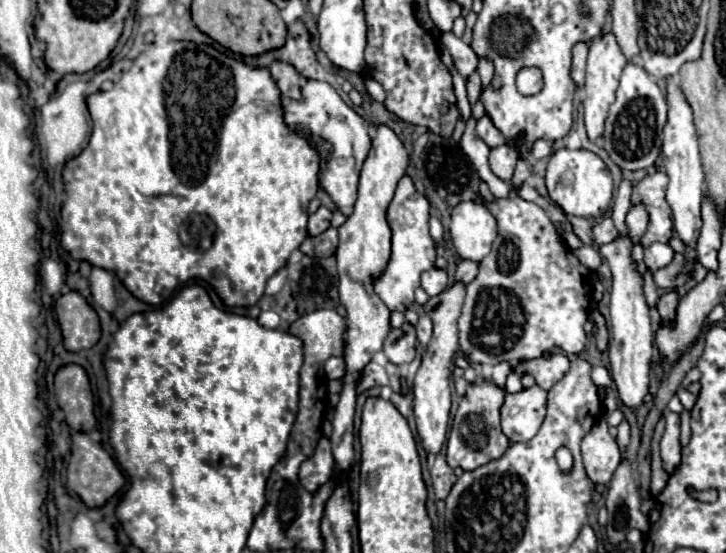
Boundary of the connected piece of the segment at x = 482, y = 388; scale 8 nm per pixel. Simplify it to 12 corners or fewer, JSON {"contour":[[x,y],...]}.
{"contour":[[467,386],[447,440],[447,464],[475,470],[505,454],[505,390]]}

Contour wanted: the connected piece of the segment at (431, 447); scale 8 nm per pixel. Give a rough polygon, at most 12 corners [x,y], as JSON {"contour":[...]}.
{"contour":[[465,286],[429,298],[433,336],[413,382],[413,414],[427,454],[447,440],[449,364]]}

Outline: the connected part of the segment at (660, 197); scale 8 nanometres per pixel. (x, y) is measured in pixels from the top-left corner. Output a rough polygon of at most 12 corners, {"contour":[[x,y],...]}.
{"contour":[[663,172],[643,178],[631,204],[649,214],[641,246],[667,244],[673,236],[665,200],[669,178]]}

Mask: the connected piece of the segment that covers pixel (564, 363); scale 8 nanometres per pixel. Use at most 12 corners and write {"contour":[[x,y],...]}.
{"contour":[[565,354],[513,364],[521,378],[531,374],[539,388],[549,390],[569,372]]}

